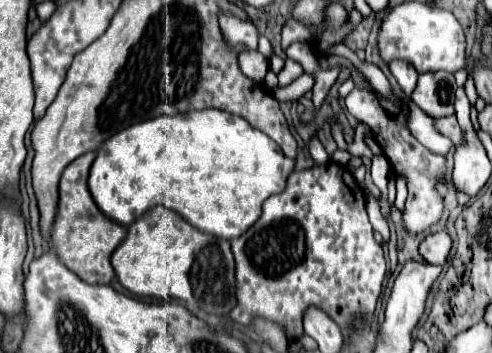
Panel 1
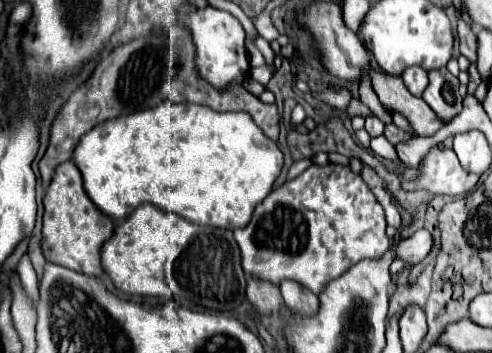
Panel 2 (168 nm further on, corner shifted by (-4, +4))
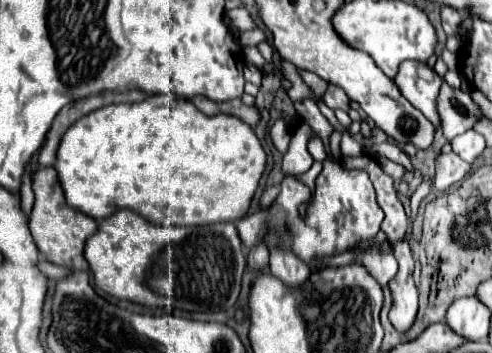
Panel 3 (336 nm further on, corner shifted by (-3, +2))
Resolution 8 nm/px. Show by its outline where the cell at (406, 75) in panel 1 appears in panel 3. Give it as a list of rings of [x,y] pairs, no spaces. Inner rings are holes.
[[[403,61],[393,81],[399,87],[401,95],[413,107],[417,107],[433,123],[435,129],[439,129],[441,119],[437,113],[437,95],[443,79],[427,63]]]

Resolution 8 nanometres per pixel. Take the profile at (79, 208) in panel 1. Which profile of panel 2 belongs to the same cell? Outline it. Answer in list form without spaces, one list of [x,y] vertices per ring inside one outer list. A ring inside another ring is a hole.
[[[66,161],[56,167],[52,183],[44,197],[44,227],[42,227],[42,251],[46,261],[64,265],[72,271],[100,277],[104,273],[100,263],[100,249],[114,233],[114,221],[106,217],[86,195],[80,169],[74,161]]]

